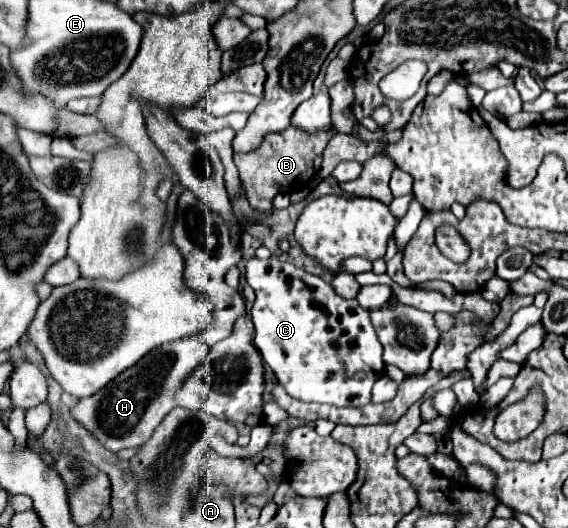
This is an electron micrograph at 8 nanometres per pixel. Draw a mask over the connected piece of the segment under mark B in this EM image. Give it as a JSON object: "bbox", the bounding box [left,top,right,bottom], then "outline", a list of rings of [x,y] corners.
{"bbox":[233,128,335,212],"outline":[[[287,128],[279,134],[265,136],[259,150],[249,154],[233,154],[233,162],[239,170],[239,178],[251,202],[251,208],[257,212],[265,212],[271,208],[271,200],[279,192],[295,192],[303,190],[309,180],[313,180],[321,168],[321,154],[335,130],[307,134],[297,128]]]}

